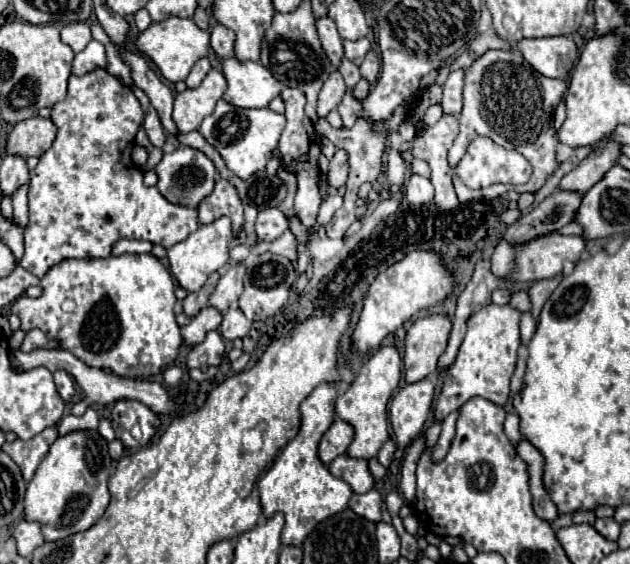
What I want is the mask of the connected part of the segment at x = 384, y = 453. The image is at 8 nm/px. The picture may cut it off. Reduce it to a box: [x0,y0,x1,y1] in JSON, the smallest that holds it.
[377,439,395,467]

